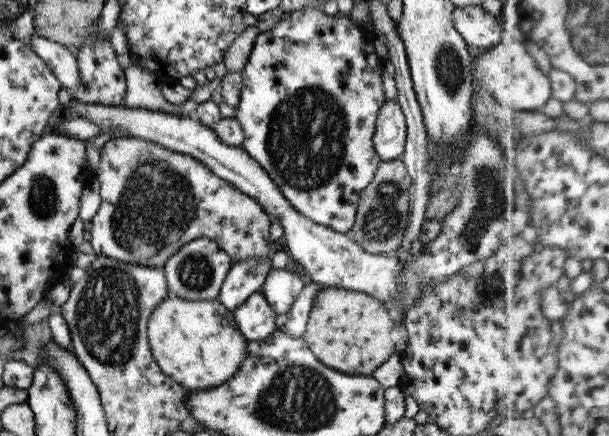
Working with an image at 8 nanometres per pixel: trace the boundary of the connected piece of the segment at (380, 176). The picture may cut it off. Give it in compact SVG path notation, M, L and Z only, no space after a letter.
M400 159L381 162L370 185L362 189L355 224L350 231L354 239L366 252L380 255L382 252L396 252L406 234L409 217L409 188L411 176Z

